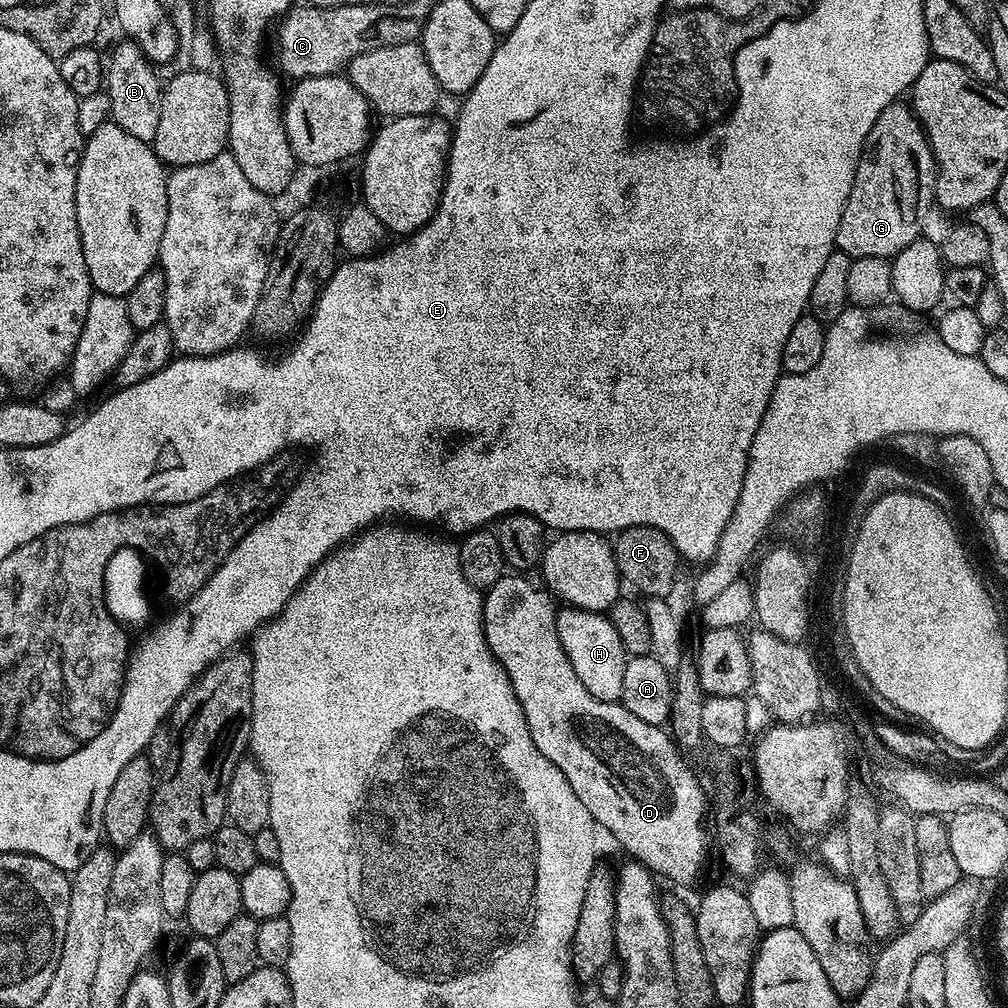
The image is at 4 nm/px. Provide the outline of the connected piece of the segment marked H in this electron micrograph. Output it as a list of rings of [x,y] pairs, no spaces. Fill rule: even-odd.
[[[564,606],[556,613],[556,629],[558,642],[562,642],[562,650],[566,650],[566,658],[570,658],[570,666],[574,666],[574,674],[578,674],[582,686],[586,686],[586,690],[590,690],[590,694],[602,702],[619,702],[622,698],[622,670],[626,670],[626,653],[622,638],[618,638],[618,630],[614,630],[611,619],[598,612]]]

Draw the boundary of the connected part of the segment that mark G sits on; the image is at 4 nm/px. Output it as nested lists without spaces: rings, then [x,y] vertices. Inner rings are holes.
[[[897,102],[886,106],[878,116],[878,122],[868,135],[868,143],[864,146],[864,155],[860,157],[860,165],[854,178],[854,186],[850,190],[850,198],[846,202],[846,210],[842,214],[842,222],[838,226],[836,247],[850,257],[891,258],[897,256],[910,242],[921,239],[920,227],[924,224],[924,215],[928,207],[933,207],[936,191],[936,160],[932,156],[932,148],[928,145],[928,135],[916,113],[907,103]]]

